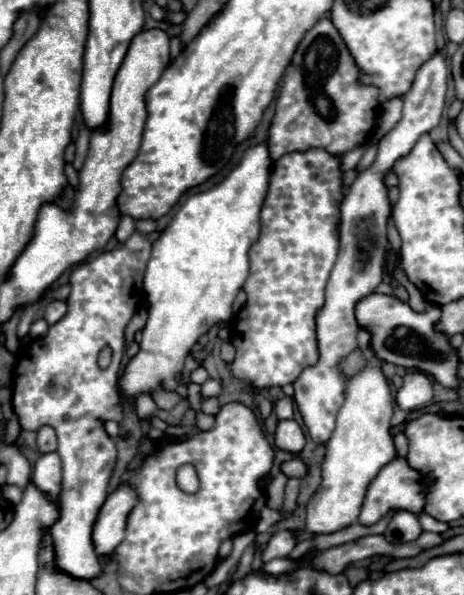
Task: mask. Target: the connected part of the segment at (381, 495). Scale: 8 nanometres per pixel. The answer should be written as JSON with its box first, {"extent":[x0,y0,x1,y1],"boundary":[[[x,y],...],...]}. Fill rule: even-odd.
{"extent":[358,458,424,526],"boundary":[[[396,458],[392,460],[388,466],[384,466],[378,476],[372,480],[372,484],[368,486],[364,504],[362,504],[362,512],[358,516],[358,522],[362,526],[372,526],[376,524],[388,510],[408,510],[412,514],[420,514],[424,508],[424,492],[422,492],[422,478],[416,470],[412,470],[404,458]]]}

